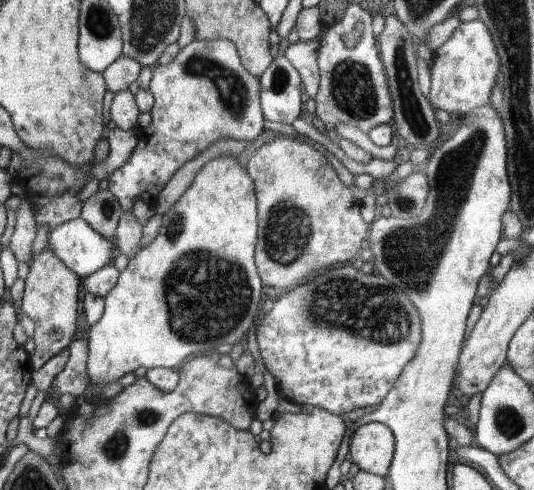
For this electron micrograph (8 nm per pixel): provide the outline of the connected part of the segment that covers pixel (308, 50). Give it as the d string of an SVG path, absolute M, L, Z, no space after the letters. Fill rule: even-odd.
M319 40L296 41L286 48L285 57L301 76L302 87L314 99L319 89L320 69L317 65Z

